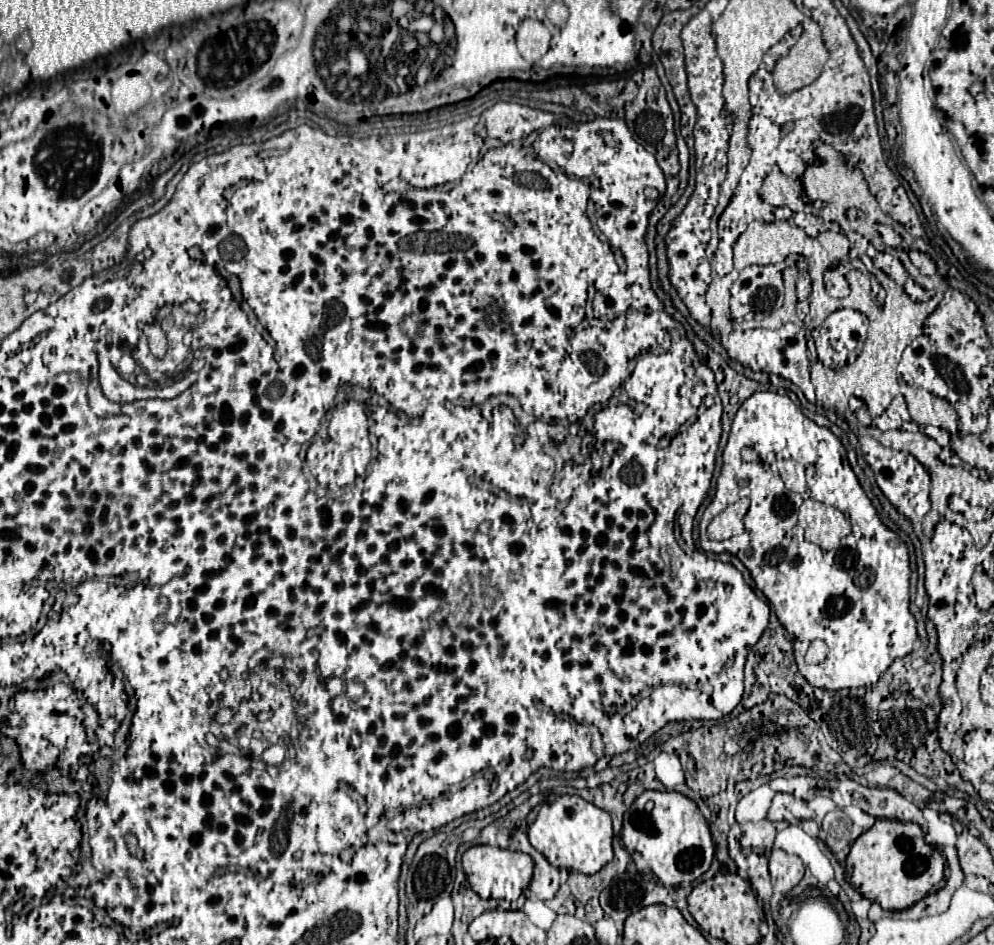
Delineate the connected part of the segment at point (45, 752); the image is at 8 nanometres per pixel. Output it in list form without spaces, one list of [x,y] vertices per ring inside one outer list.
[[[51,683],[35,691],[18,691],[9,701],[9,711],[2,733],[17,741],[21,761],[28,770],[57,767],[62,771],[78,763],[81,755],[91,755],[83,729],[83,711],[75,701],[75,691],[67,685]]]

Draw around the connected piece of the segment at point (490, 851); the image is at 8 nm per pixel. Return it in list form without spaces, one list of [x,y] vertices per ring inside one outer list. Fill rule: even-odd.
[[[491,845],[469,847],[463,853],[461,861],[463,861],[463,871],[467,875],[467,881],[475,893],[477,893],[477,879],[483,879],[483,885],[485,885],[485,875],[491,879],[491,897],[493,899],[515,901],[523,893],[523,889],[529,885],[529,879],[533,873],[533,859],[527,853],[491,847]]]

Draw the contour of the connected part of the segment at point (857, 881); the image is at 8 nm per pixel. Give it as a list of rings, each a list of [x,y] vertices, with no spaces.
[[[877,819],[871,829],[863,831],[851,845],[845,861],[851,885],[863,897],[889,911],[903,911],[921,901],[943,879],[943,869],[943,855],[925,843],[919,825],[891,819]]]

